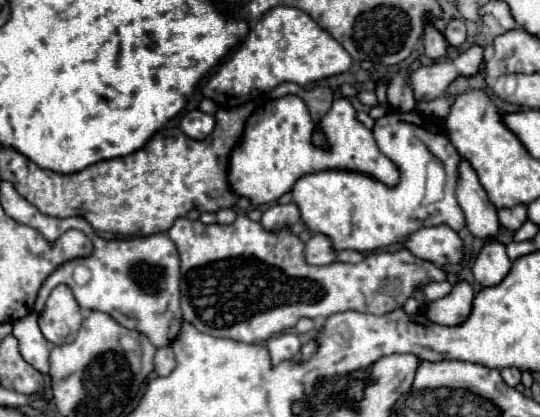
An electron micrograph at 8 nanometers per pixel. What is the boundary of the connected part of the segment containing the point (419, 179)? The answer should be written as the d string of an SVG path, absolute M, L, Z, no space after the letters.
M389 111L379 120L375 120L375 126L371 130L379 148L391 148L391 162L397 166L401 176L397 186L385 186L383 182L377 182L367 174L349 170L311 172L295 182L293 196L295 204L301 210L301 220L313 232L327 234L337 250L351 248L359 252L371 252L377 248L387 248L395 242L403 242L409 234L423 226L447 224L453 230L461 230L465 226L465 216L455 196L457 180L453 170L449 170L449 174L453 176L449 176L447 180L445 198L429 206L419 206L423 200L421 192L425 190L425 168L427 160L431 158L431 152L425 142L417 138L415 124L409 122L415 120L415 112L417 111L405 114L401 111Z

